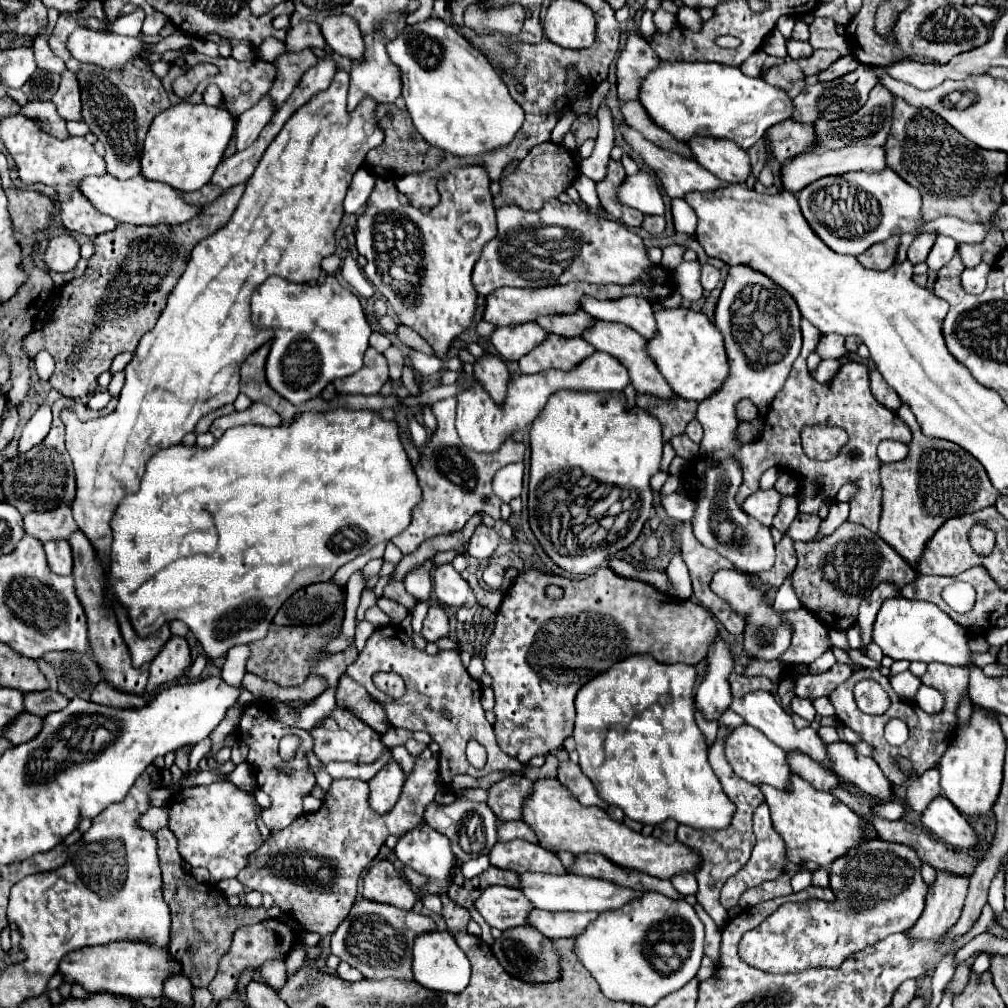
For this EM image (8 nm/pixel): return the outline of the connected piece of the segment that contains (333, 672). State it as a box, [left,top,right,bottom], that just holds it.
[247,606,357,686]

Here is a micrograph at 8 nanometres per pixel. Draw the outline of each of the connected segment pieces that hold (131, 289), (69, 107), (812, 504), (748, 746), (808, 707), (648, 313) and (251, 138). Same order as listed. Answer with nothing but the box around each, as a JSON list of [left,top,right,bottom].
[[23,184,245,398],[51,70,81,120],[735,318,911,532],[725,724,791,790],[791,696,815,722],[581,296,655,340],[235,94,275,152]]

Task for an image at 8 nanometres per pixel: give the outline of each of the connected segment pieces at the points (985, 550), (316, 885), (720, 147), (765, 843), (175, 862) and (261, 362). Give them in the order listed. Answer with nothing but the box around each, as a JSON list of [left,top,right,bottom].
[[968,524,995,555],[239,738,439,936],[689,136,751,184],[721,804,785,906],[155,830,269,986],[241,342,295,420]]

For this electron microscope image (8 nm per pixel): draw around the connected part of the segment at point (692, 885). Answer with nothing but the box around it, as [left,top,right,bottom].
[671,874,697,896]

